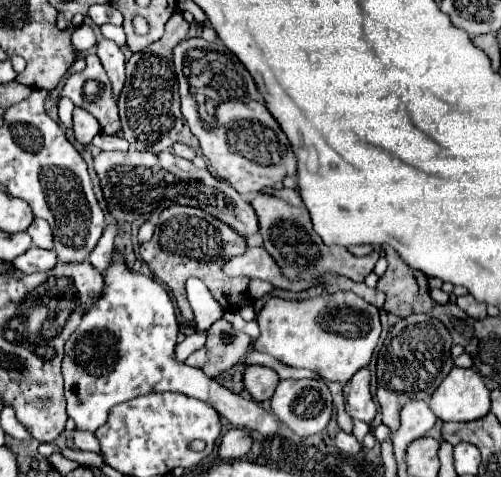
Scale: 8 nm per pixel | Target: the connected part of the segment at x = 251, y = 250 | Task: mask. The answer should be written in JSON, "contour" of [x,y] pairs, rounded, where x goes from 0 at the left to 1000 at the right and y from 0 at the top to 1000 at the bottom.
{"contour":[[[495,518],[483,535],[451,543],[443,556],[443,568],[451,577],[491,577],[503,585],[539,589],[551,606],[587,610],[587,614],[619,602],[619,593],[611,589],[571,589],[551,547],[531,530],[531,522],[515,522],[515,518]]]}

